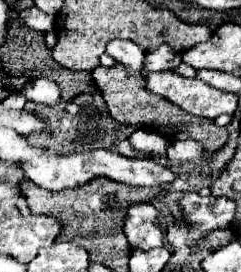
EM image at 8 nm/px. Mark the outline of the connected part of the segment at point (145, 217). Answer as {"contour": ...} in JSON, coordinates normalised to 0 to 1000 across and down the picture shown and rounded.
{"contour":[[[627,746],[544,754],[519,813],[519,864],[535,879],[535,901],[568,923],[676,908],[685,849],[660,827],[660,798],[660,776]]]}

